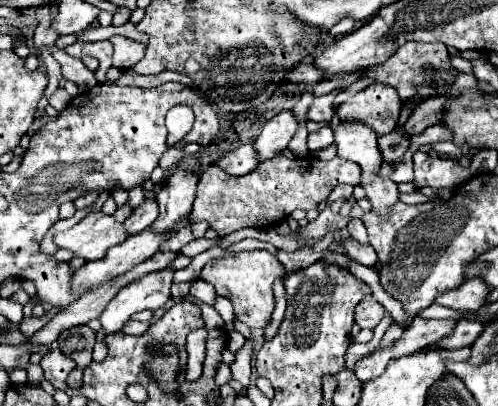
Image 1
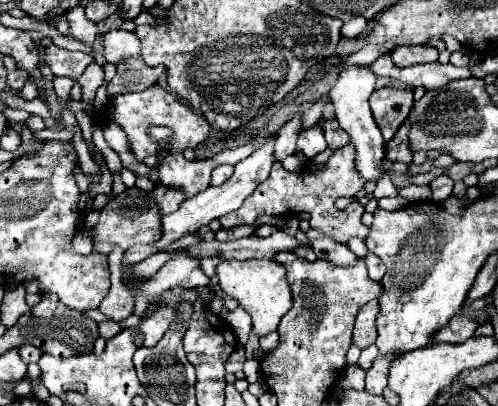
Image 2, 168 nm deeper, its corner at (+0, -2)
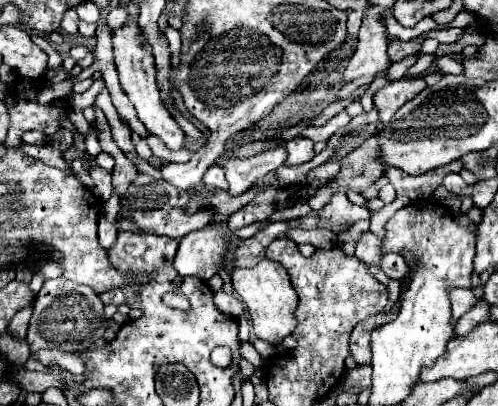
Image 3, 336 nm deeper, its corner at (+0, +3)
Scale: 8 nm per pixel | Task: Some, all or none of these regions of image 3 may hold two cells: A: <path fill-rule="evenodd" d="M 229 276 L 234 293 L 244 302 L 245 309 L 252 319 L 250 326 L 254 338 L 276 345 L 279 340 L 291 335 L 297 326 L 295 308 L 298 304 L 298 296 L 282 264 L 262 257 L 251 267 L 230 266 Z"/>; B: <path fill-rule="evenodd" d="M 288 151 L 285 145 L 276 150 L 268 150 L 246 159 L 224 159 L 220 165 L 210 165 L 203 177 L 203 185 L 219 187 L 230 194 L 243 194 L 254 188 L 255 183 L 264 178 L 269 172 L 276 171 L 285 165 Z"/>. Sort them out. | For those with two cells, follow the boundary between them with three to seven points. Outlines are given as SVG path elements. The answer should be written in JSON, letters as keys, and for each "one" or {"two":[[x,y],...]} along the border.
{"A":"one","B":{"two":[[220,164],[224,171],[228,189]]}}

